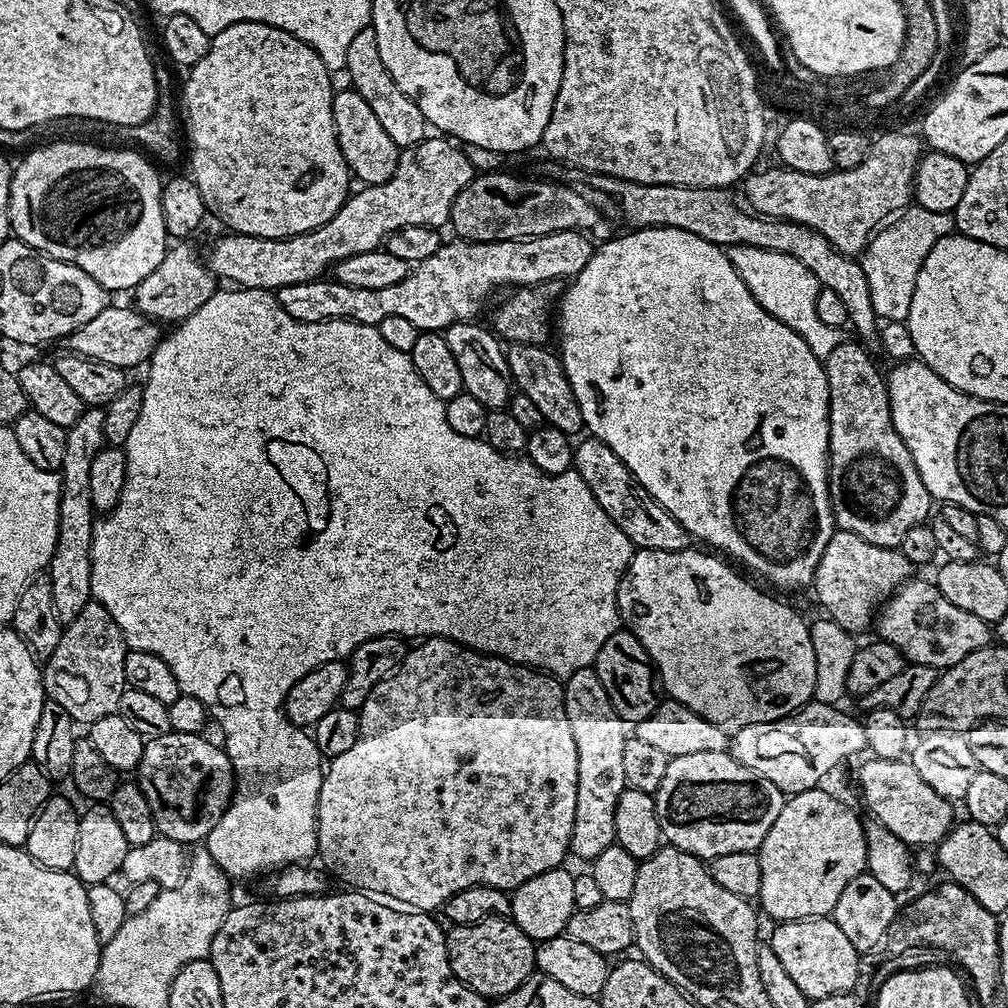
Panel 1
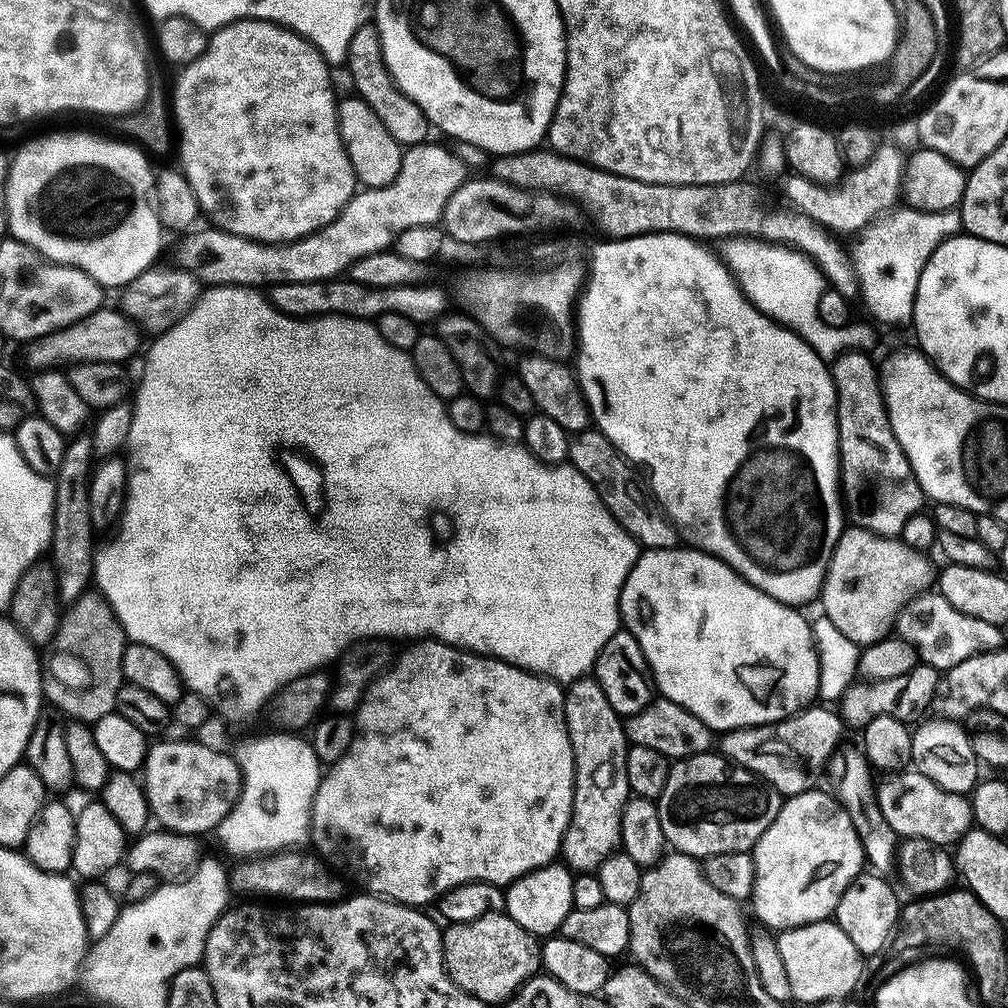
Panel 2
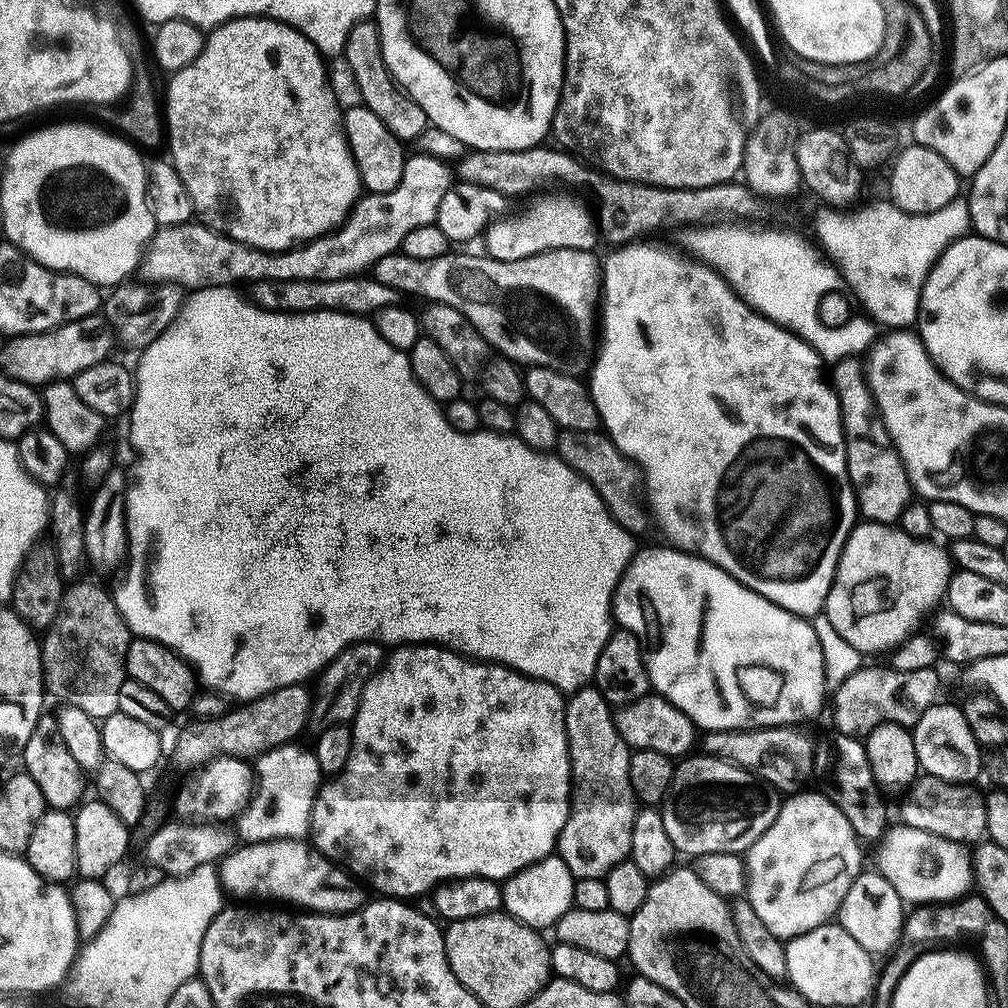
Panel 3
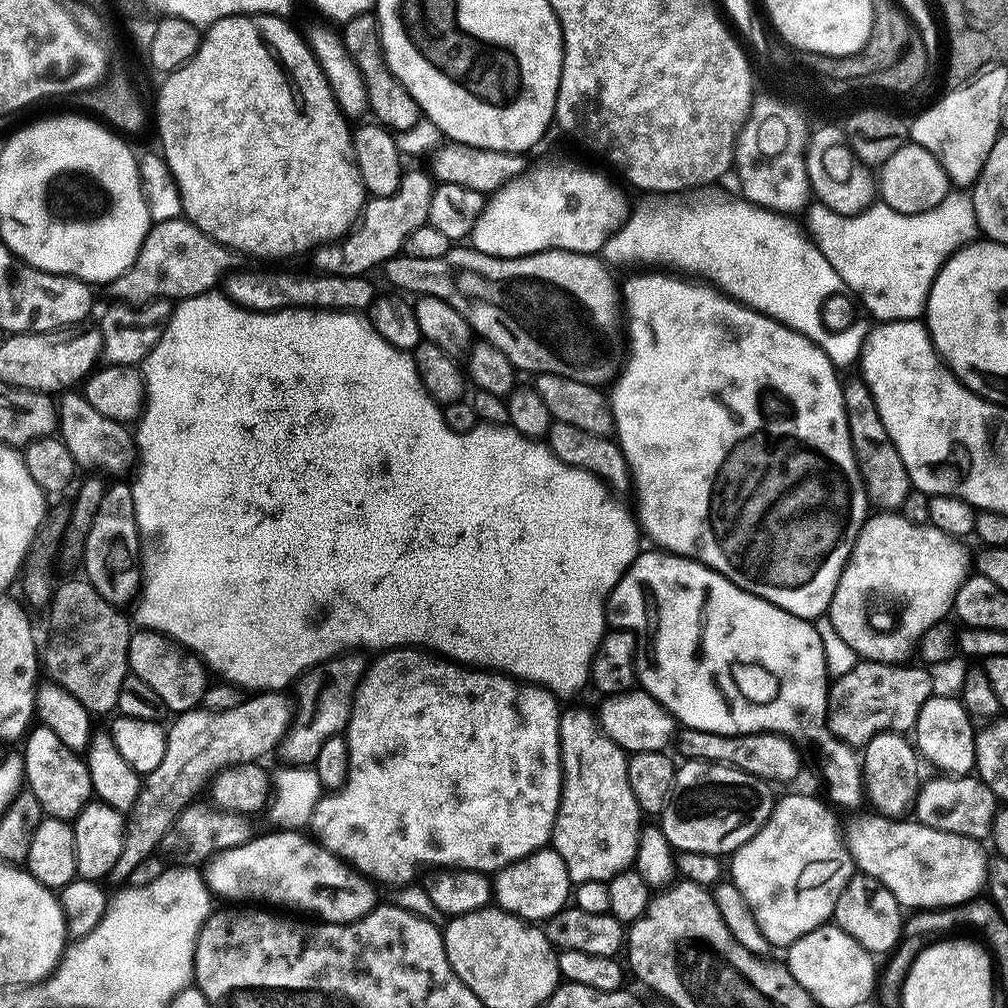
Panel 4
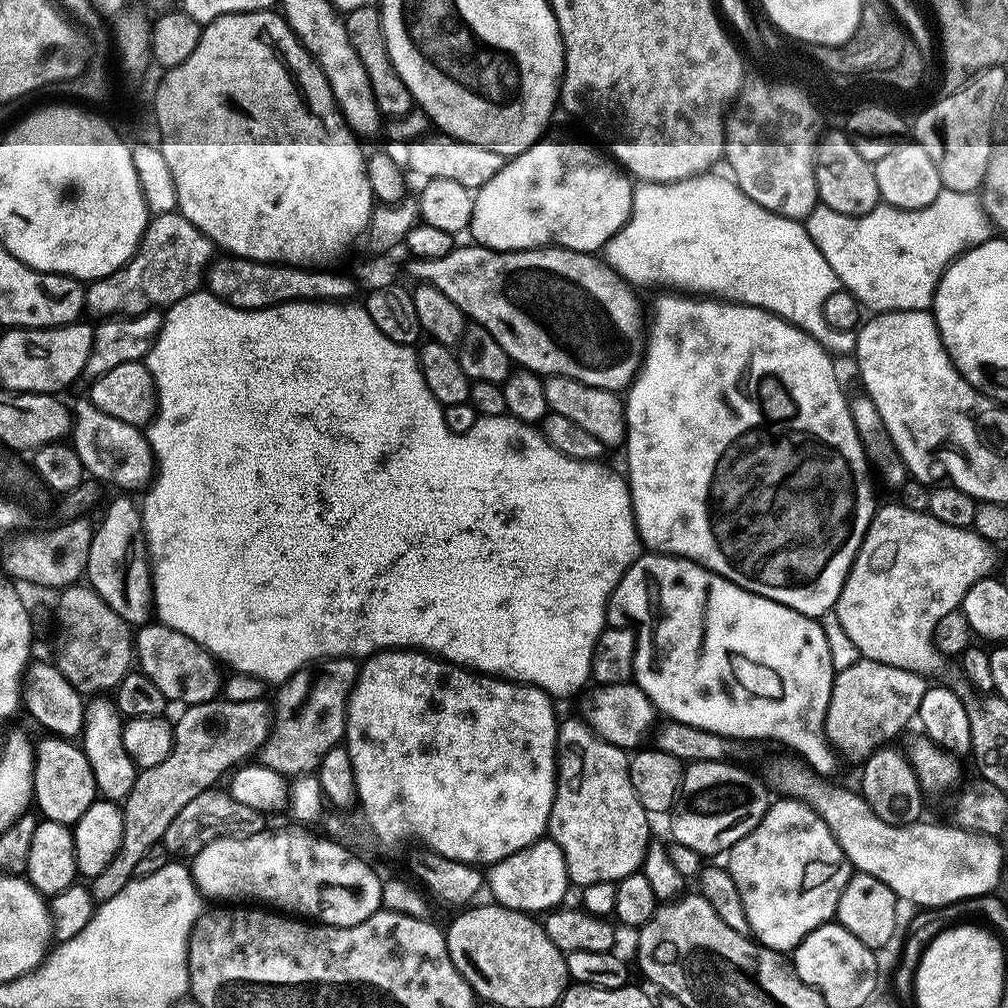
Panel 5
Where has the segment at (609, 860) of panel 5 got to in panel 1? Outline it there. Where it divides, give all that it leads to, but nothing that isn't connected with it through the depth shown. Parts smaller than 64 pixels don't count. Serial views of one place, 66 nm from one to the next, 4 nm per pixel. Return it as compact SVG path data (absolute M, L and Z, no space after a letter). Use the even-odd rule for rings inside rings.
M595 667L570 674L563 681L562 687L566 718L570 718L570 734L574 734L574 746L578 750L578 798L574 802L574 826L568 847L573 857L576 855L580 860L591 862L602 854L602 850L616 843L614 816L618 810L618 800L622 798L626 787L626 766L622 762L622 754L630 736L624 733L626 722L614 710L610 694L606 694L606 686L602 686L602 678L598 678Z

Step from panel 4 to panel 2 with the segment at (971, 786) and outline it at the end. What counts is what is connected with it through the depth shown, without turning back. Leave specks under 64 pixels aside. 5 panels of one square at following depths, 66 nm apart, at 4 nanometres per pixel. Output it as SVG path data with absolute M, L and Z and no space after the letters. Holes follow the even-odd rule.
M915 770L905 771L900 778L897 784L892 781L895 779L885 779L888 781L875 789L877 806L881 810L883 820L899 837L926 840L937 846L952 846L974 827L972 802L965 793L942 790L938 782L930 782L926 774ZM896 788L900 791L897 796Z

